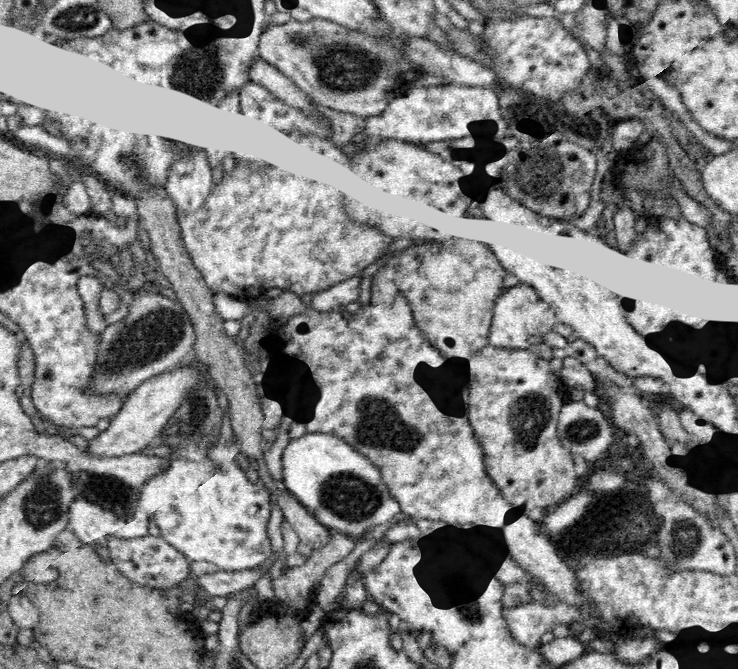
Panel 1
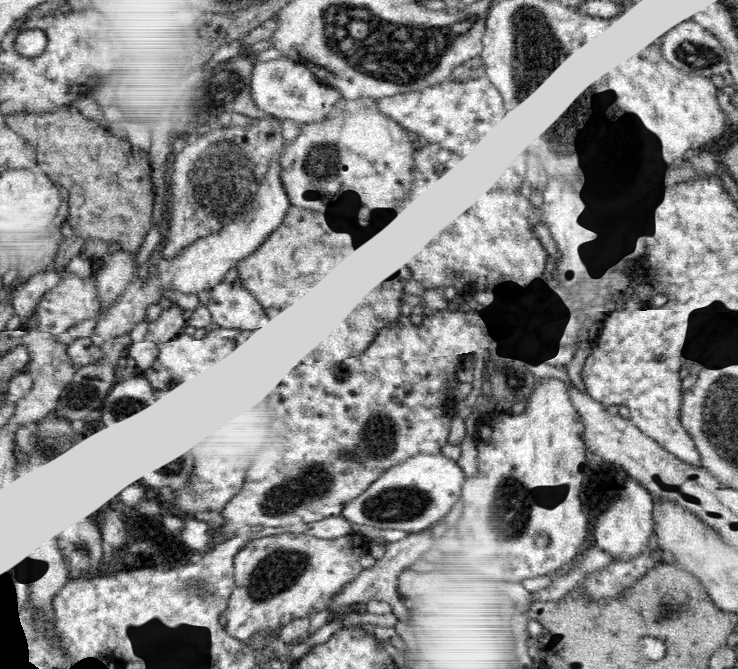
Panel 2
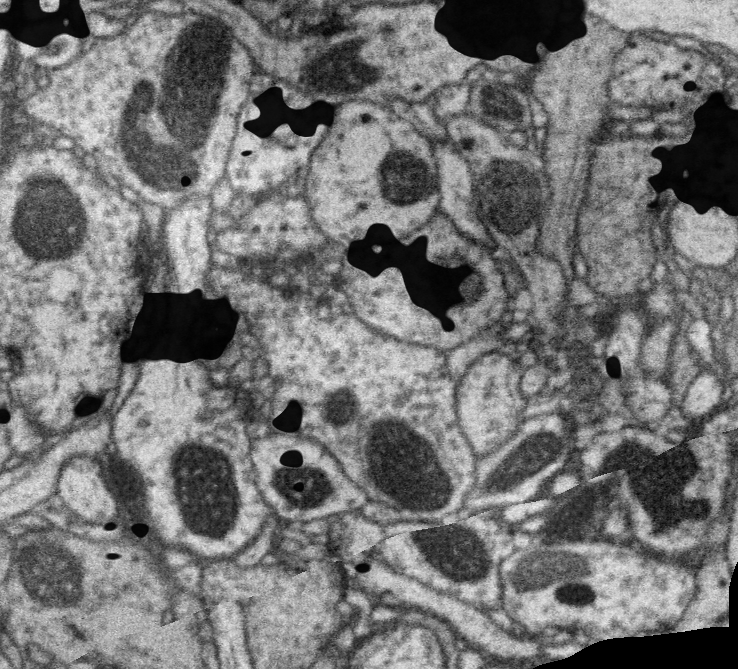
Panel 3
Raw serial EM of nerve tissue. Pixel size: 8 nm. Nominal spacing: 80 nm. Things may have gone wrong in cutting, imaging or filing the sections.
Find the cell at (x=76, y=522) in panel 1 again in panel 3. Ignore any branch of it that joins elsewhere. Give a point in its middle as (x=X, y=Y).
(x=82, y=488)

